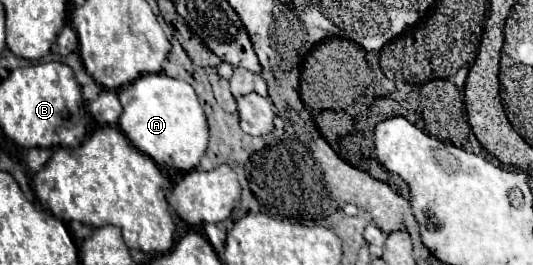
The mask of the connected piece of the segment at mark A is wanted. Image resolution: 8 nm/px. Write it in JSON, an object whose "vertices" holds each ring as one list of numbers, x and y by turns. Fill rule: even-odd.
{"vertices":[[144,74,138,80,134,80,132,84,124,86,118,92,118,98,124,108,124,112,120,116,120,130,130,138,130,142,140,152,150,156,158,164,166,164,166,166,172,166,172,168,178,168,184,172,190,172,198,166,198,162,208,146,208,124,204,118,204,110,198,102,198,96,188,82,170,78,166,74]]}

